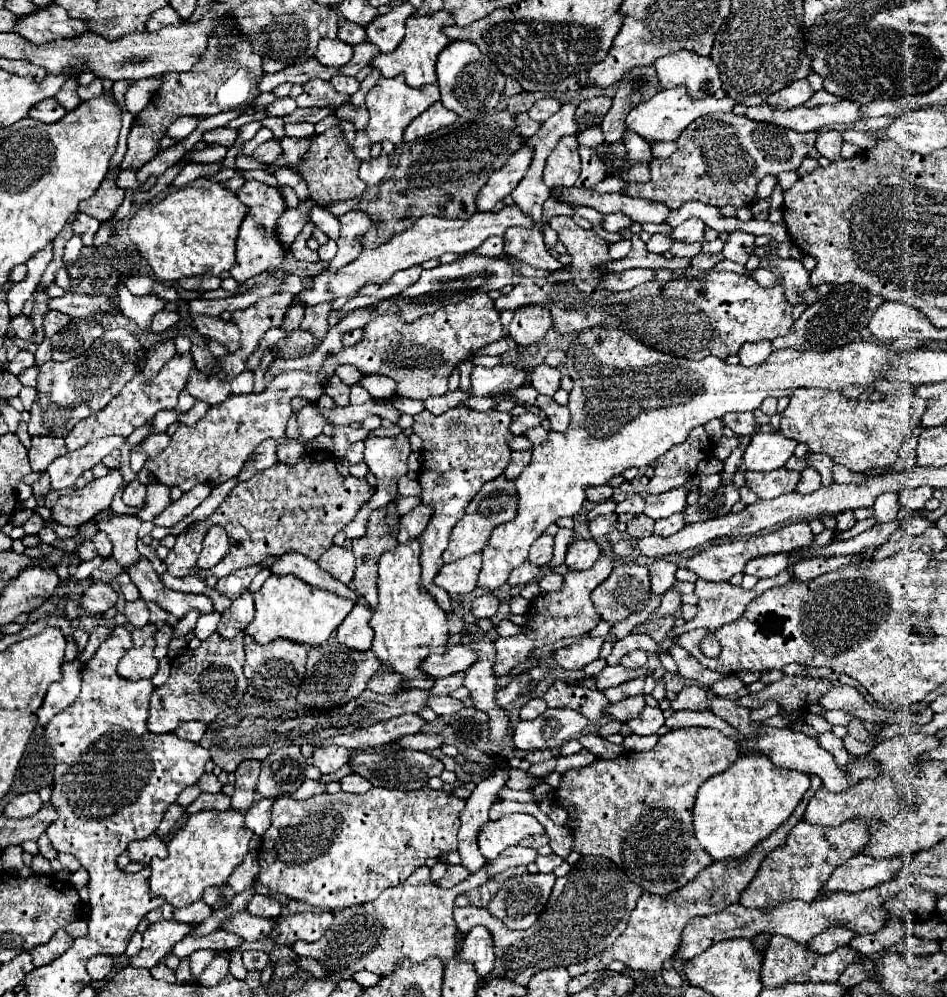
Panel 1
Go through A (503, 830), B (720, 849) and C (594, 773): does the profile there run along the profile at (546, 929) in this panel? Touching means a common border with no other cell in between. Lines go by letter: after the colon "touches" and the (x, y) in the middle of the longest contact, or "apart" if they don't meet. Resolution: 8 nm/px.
A: apart
B: apart
C: touches (619, 867)

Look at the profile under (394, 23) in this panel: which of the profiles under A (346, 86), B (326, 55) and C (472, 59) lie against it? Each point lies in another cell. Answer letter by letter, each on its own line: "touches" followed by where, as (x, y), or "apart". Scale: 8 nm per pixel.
A: apart
B: apart
C: apart

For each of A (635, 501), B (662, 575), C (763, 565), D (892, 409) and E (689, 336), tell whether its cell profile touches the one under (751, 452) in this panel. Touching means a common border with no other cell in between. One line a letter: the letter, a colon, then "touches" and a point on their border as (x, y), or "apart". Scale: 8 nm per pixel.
A: apart
B: apart
C: apart
D: touches (788, 437)
E: apart

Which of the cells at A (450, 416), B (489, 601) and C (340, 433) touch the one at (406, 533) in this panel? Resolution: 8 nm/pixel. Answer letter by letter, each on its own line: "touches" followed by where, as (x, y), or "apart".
A: touches (430, 517)
B: apart
C: apart

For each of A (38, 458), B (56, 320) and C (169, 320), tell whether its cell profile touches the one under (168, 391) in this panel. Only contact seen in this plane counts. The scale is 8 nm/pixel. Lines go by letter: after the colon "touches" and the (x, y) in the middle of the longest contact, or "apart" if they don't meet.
A: touches (65, 444)
B: apart
C: apart

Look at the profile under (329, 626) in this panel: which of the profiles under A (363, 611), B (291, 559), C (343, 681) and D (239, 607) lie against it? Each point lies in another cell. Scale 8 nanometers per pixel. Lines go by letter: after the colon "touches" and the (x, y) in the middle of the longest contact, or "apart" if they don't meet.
A: touches (344, 617)
B: touches (315, 586)
C: touches (320, 644)
D: touches (254, 613)

